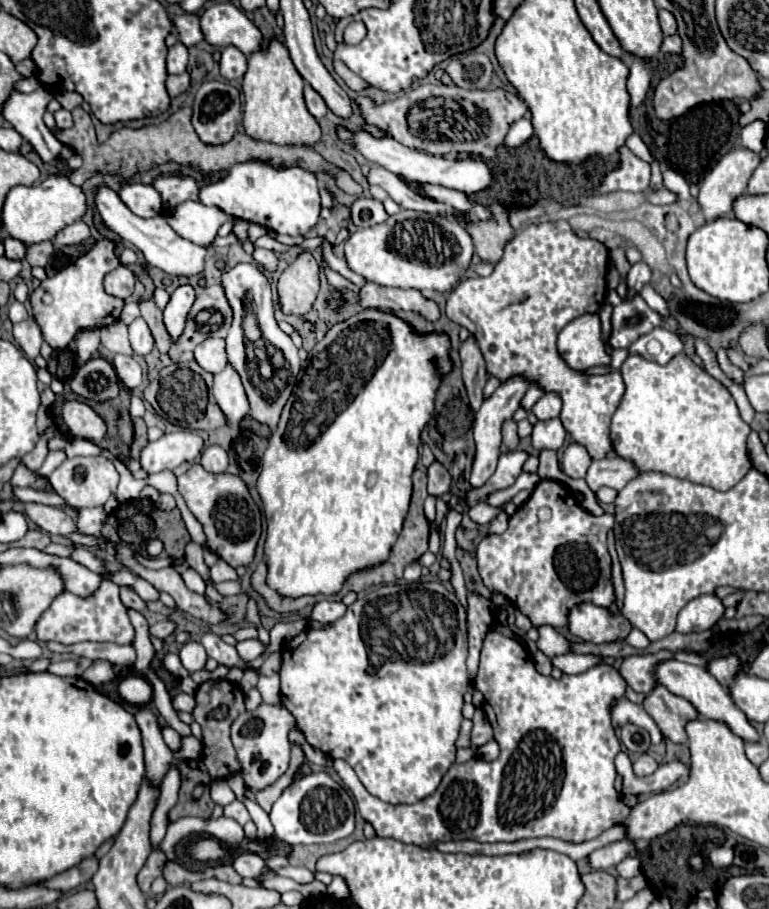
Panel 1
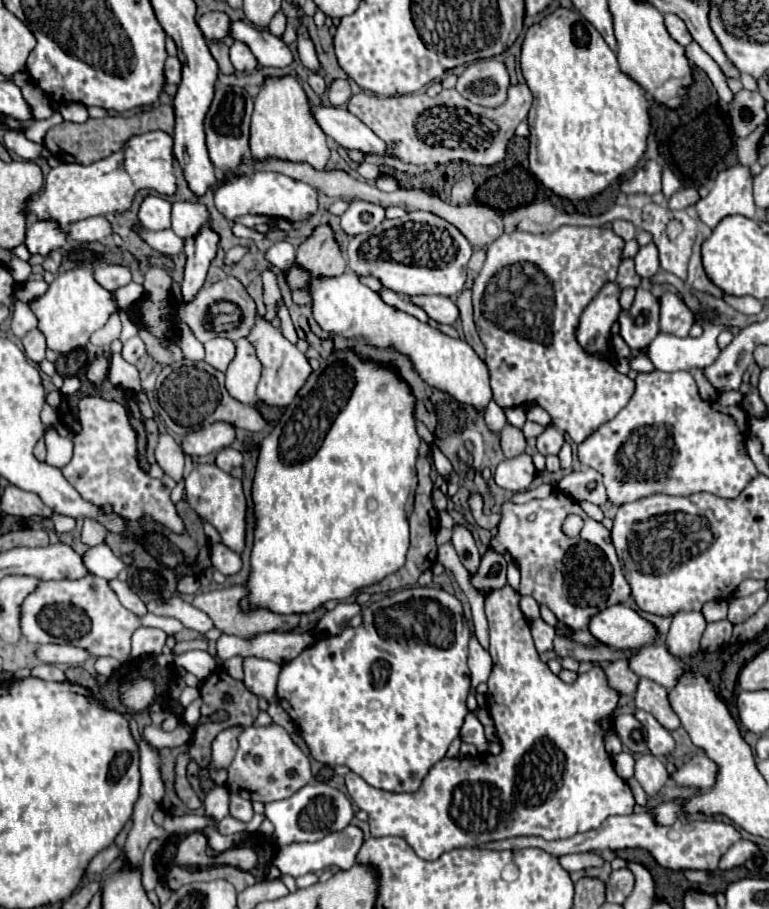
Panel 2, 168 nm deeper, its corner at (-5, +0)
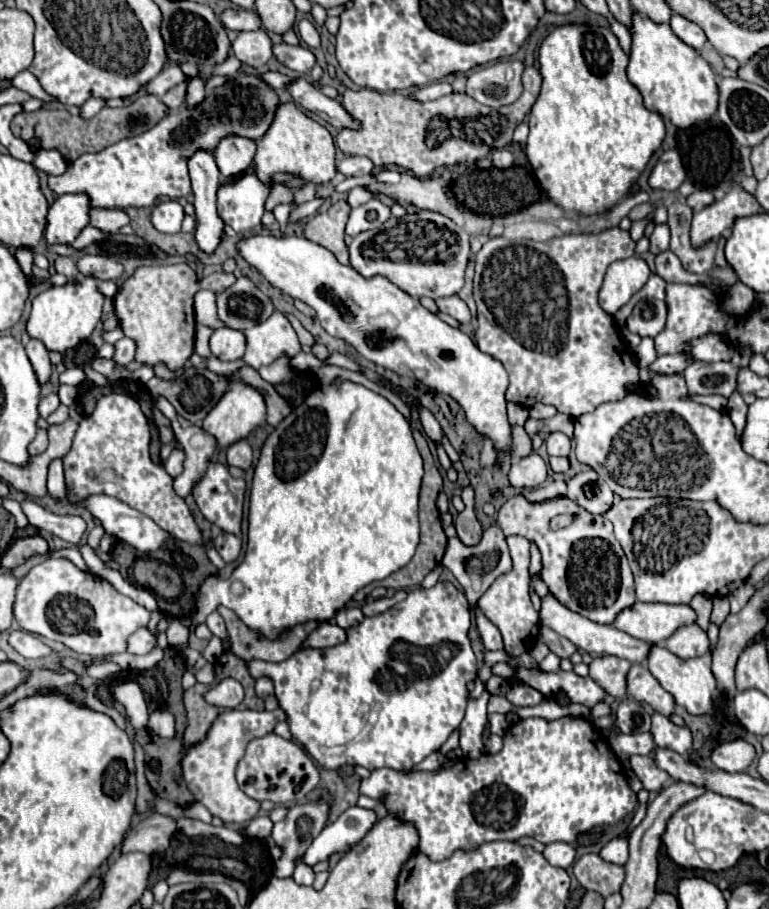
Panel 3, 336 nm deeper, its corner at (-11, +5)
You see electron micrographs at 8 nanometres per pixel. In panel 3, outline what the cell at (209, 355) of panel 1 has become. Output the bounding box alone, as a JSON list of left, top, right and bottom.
[209,327,247,361]

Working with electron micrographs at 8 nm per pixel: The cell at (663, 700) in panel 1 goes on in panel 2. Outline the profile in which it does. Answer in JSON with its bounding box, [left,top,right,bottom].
[635,678,681,732]

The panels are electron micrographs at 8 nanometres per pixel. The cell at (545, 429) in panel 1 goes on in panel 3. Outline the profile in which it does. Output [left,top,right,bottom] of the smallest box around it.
[545,433,571,457]

